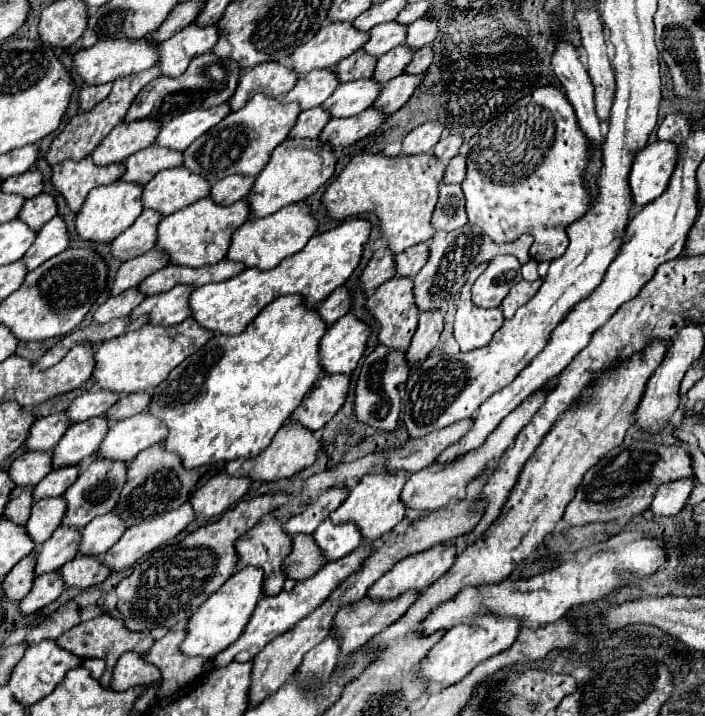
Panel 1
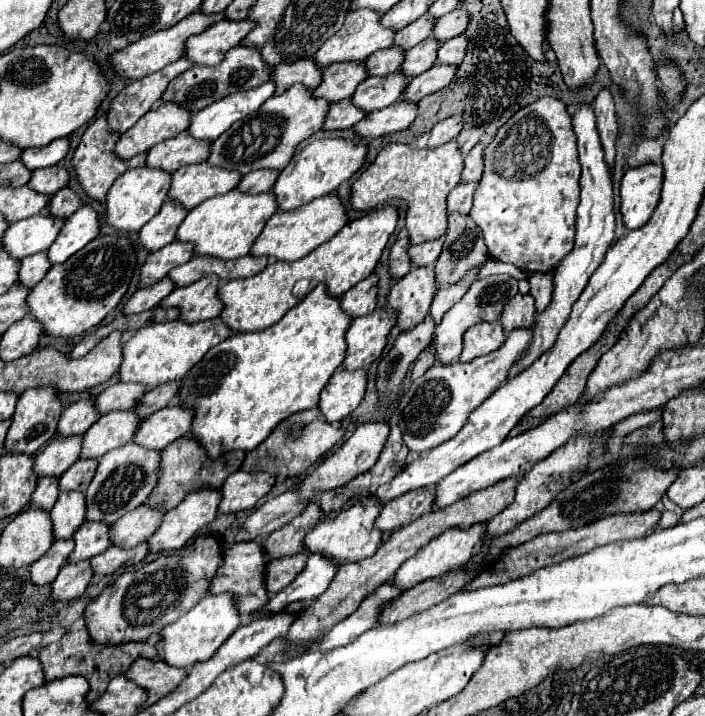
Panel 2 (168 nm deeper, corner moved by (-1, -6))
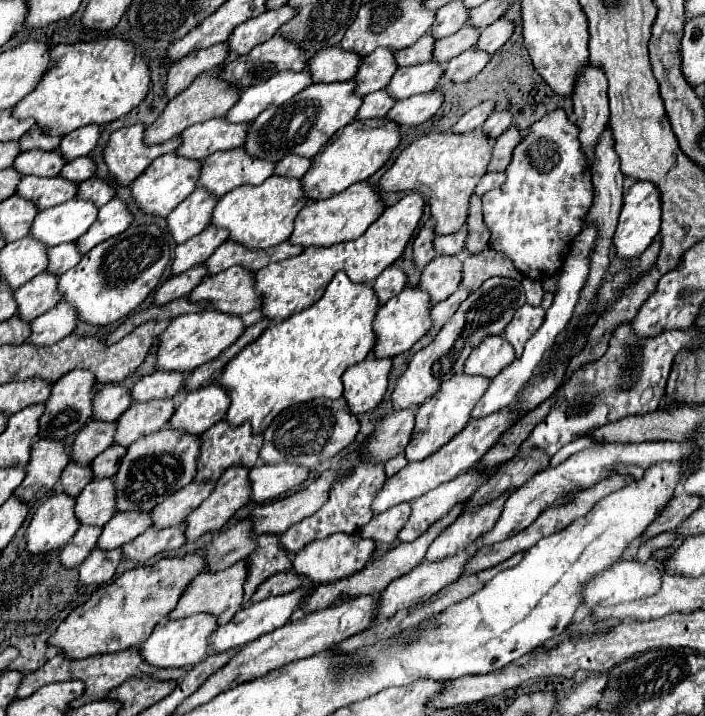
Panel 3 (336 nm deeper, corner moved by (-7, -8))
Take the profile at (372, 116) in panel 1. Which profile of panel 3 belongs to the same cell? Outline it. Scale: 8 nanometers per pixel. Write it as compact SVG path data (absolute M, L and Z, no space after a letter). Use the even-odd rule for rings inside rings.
M427 92L427 94L417 94L411 96L407 100L397 102L389 112L387 112L387 120L409 128L409 126L419 126L423 122L427 122L437 108L441 106L443 96L439 92Z

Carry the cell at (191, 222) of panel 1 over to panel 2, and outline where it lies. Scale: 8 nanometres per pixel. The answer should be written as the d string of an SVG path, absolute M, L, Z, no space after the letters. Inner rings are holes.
M231 190L227 194L209 198L207 202L201 202L197 208L189 210L187 218L177 230L177 240L193 242L197 256L209 254L209 256L217 256L223 260L241 258L241 256L247 256L251 250L251 246L247 246L247 238L253 238L255 242L255 236L263 232L267 218L271 218L271 214L275 212L279 212L279 206L271 190L263 194L255 194L255 196L247 192Z

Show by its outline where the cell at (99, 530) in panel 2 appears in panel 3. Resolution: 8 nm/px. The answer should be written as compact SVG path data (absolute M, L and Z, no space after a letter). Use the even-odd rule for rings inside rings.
M117 512L103 526L103 532L101 532L95 548L103 550L103 552L119 548L121 544L127 544L129 540L135 540L149 526L151 526L151 520L143 512Z

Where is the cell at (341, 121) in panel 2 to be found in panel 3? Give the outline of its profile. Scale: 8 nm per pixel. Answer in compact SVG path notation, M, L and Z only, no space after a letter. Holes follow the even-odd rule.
M385 90L367 94L367 96L363 96L363 104L361 104L361 108L357 110L357 116L355 116L355 118L357 118L357 120L383 118L393 104L395 104L395 100L391 100Z

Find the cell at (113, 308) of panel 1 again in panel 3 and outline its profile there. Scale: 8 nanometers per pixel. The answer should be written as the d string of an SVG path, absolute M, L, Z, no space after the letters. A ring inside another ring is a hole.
M193 266L189 268L187 272L179 274L179 276L171 276L153 296L153 304L155 306L163 306L171 300L177 300L177 298L183 298L187 296L203 278L207 276L205 268L203 266Z

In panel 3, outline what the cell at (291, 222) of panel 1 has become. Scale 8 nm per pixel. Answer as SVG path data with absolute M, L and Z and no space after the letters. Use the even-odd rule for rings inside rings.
M359 182L349 186L347 190L325 198L325 200L317 200L307 204L295 218L295 228L293 234L289 236L289 244L297 244L303 248L327 248L339 242L347 242L347 240L355 240L359 238L371 222L375 222L379 218L379 214L383 212L383 204L377 198L377 194L373 192L373 188L367 182Z

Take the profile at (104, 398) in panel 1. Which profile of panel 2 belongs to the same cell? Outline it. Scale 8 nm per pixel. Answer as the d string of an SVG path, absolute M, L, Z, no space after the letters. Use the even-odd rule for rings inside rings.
M117 382L117 384L109 386L107 390L103 390L95 398L97 400L97 410L101 414L113 412L113 410L129 410L129 408L135 406L135 402L139 402L139 398L143 398L145 392L147 392L147 386Z

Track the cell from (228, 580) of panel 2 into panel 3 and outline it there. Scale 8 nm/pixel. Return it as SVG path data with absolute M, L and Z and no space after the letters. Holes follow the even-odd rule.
M243 558L225 570L199 574L189 584L189 588L185 590L185 594L181 596L177 608L169 614L169 618L175 620L175 618L193 616L197 612L209 612L209 614L215 614L219 618L219 624L227 624L229 620L233 620L233 616L243 608L243 584L247 580L247 566L245 564L247 564L247 560Z

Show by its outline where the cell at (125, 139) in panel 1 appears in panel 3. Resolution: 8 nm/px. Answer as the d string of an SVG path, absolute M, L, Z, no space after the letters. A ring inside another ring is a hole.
M213 72L201 74L199 80L193 80L193 84L185 92L175 96L165 106L165 110L159 114L159 118L153 124L145 126L145 144L147 146L163 144L193 124L201 124L205 120L223 116L237 102L237 96L239 96L239 92L233 92L233 88L225 88L223 84L217 84L217 80L213 80Z

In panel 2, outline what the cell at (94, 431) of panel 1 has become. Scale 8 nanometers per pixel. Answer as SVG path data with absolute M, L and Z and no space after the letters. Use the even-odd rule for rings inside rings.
M135 408L133 410L123 410L123 412L109 412L103 414L85 434L83 434L83 450L81 458L101 458L113 448L119 448L127 442L131 442L139 418L135 418Z

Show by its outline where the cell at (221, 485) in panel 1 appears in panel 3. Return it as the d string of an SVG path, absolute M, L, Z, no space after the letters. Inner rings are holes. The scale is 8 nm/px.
M273 464L273 466L253 466L249 470L249 484L251 484L251 502L269 502L279 498L281 494L293 490L295 486L303 484L309 476L307 468L295 464Z

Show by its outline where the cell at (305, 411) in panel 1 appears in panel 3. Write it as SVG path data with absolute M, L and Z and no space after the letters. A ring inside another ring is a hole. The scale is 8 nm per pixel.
M365 358L361 364L355 364L345 370L343 380L343 398L353 414L367 412L375 408L387 390L387 376L391 370L391 360Z

